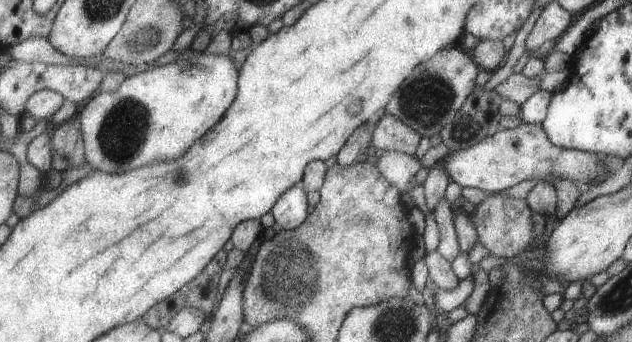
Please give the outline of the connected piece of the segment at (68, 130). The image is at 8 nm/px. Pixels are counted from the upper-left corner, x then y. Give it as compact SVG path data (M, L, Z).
M77 114L56 126L53 149L54 152L56 151L59 155L68 159L68 167L87 162L84 154L84 135L82 131L82 121Z

